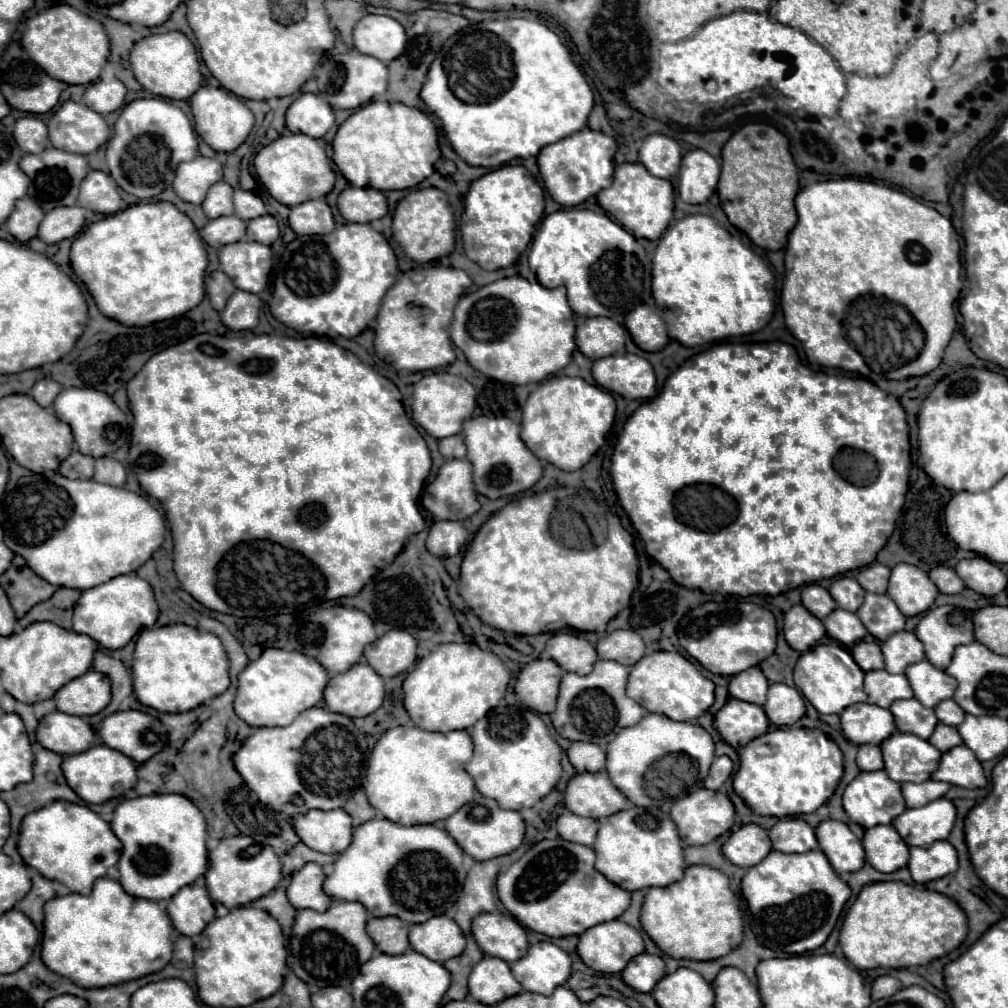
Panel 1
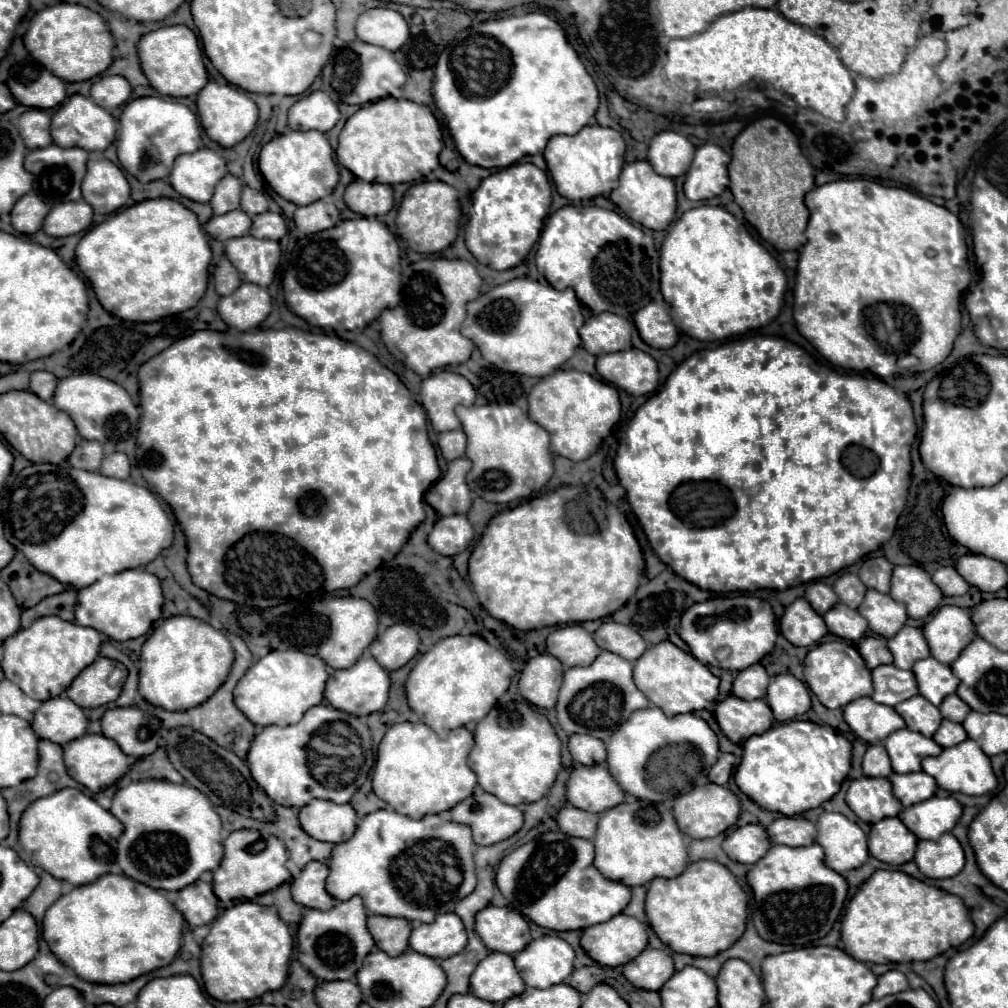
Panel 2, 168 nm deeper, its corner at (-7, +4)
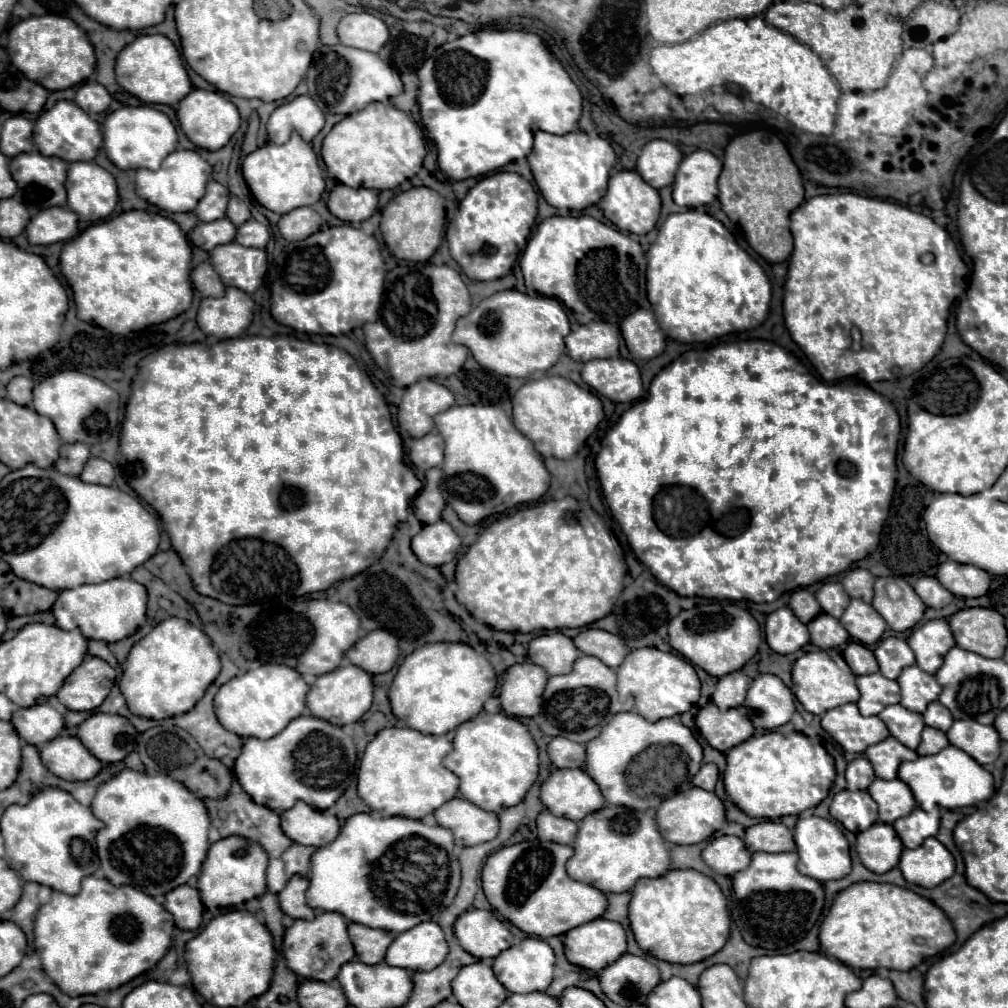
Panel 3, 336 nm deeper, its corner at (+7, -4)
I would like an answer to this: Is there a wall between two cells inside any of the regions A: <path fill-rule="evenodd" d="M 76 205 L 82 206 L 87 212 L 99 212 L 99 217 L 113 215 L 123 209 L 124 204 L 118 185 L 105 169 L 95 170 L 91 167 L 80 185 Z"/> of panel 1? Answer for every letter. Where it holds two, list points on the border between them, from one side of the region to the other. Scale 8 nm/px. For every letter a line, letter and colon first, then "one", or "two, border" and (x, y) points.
A: one

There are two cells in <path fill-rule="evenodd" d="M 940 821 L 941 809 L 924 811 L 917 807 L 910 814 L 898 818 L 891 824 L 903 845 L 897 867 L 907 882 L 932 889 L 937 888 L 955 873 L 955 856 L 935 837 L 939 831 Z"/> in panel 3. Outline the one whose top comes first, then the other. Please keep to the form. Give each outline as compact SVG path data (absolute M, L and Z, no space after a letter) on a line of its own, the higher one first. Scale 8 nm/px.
M917 807L891 825L901 838L903 847L913 849L938 834L940 821L941 809L924 811Z
M931 837L913 849L903 847L897 867L907 882L932 889L953 876L955 856L936 837Z

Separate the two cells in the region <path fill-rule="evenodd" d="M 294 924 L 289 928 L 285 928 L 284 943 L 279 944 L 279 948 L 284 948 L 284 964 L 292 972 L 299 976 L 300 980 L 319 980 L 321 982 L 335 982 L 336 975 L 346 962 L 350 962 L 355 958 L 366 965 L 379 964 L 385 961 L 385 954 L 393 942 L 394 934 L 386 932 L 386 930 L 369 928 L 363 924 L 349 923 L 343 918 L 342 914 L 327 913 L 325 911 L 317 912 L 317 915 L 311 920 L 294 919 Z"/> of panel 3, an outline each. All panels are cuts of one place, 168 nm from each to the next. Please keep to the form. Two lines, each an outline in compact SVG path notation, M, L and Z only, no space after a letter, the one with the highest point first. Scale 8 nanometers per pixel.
M321 911L311 920L294 919L293 923L289 928L285 928L284 943L279 944L279 948L284 948L284 955L281 956L285 966L295 972L300 980L335 982L340 967L356 958L347 933L346 919L342 914Z
M349 922L347 933L355 950L355 957L360 962L374 965L385 961L385 954L388 946L393 942L394 934L386 932L386 930Z

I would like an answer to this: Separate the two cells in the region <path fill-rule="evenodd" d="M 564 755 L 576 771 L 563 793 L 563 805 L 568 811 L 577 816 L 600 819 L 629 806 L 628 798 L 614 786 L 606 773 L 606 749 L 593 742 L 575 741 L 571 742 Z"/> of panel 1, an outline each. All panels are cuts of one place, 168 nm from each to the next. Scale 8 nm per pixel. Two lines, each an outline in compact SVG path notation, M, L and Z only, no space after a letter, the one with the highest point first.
M571 742L564 755L568 757L576 773L606 770L606 749L593 742Z
M606 770L573 775L563 793L563 805L577 816L607 818L626 809L629 801L610 781Z

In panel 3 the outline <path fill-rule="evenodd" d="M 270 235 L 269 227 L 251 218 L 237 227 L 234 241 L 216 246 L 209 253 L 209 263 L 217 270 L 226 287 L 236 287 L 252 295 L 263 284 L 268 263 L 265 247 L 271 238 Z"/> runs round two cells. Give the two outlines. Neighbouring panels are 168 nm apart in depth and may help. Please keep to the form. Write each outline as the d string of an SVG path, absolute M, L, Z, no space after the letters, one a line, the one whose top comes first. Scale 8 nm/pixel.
M251 218L251 220L237 227L234 241L241 246L265 249L271 238L270 235L269 227Z
M232 241L216 246L209 253L209 263L211 263L214 270L217 270L222 283L226 287L236 287L252 295L264 282L268 263L266 254L265 249L241 246L238 242Z

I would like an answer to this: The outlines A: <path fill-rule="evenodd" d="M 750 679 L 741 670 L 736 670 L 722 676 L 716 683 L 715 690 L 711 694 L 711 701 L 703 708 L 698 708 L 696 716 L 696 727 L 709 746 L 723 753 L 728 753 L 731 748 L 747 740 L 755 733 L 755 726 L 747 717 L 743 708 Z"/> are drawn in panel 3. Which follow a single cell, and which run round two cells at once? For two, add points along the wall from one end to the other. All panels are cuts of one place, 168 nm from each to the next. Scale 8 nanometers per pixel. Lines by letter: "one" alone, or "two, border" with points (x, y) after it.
A: two, border (711, 700), (721, 710), (738, 706), (742, 708)

